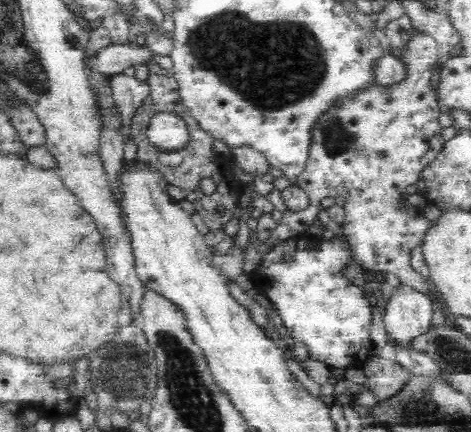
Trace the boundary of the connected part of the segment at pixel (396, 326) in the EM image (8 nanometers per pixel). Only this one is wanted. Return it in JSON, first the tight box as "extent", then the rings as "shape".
{"extent":[383,285,432,346],"shape":[[[413,285],[393,287],[393,295],[387,299],[383,322],[387,335],[401,346],[419,337],[432,325],[432,300],[428,294]]]}

